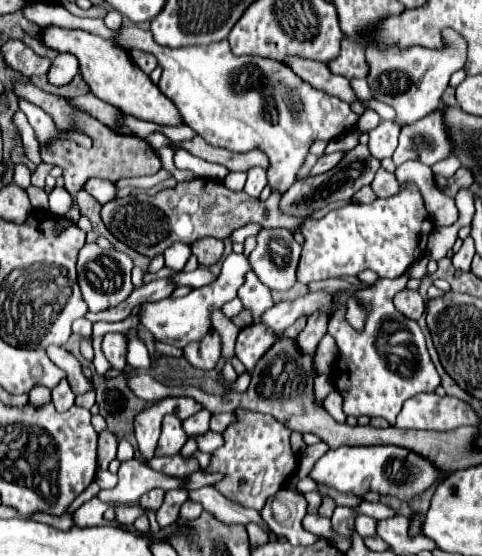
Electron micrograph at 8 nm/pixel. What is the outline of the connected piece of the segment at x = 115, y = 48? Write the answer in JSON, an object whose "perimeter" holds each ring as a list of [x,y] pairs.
{"perimeter":[[[45,27],[43,29],[43,43],[49,49],[55,49],[59,53],[73,53],[79,59],[79,69],[87,85],[91,87],[91,93],[105,103],[121,109],[123,113],[129,113],[137,119],[151,121],[157,125],[181,125],[181,113],[173,105],[171,99],[163,97],[161,89],[149,79],[149,75],[143,75],[143,71],[131,61],[129,53],[125,49],[119,49],[119,45],[113,45],[113,41],[101,39],[93,33],[79,31],[79,29],[59,29],[59,27]]]}

